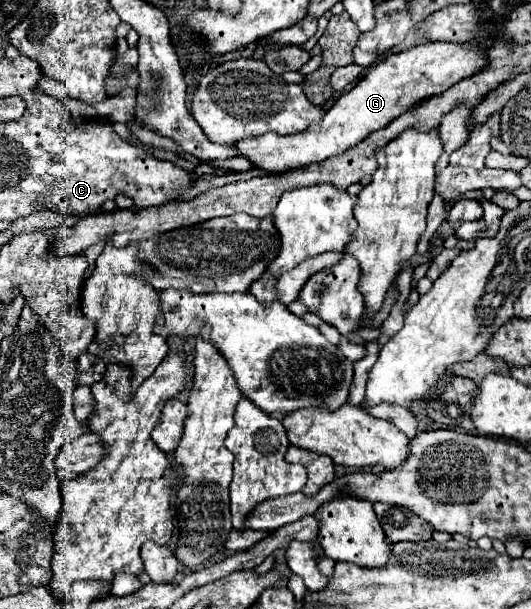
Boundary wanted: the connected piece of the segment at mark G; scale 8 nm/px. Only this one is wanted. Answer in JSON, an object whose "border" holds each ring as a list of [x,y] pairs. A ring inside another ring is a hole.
{"border":[[[426,42],[420,46],[414,46],[410,50],[398,52],[382,60],[378,66],[368,68],[366,76],[358,80],[346,94],[342,94],[336,104],[326,112],[322,124],[310,126],[308,130],[292,136],[280,136],[280,134],[264,134],[264,136],[252,136],[242,138],[234,144],[234,148],[250,160],[254,168],[282,174],[294,168],[304,168],[314,162],[322,162],[334,154],[342,154],[344,150],[356,146],[360,140],[364,140],[370,132],[380,130],[388,126],[394,118],[404,114],[414,104],[442,94],[462,78],[470,78],[484,66],[486,54],[472,50],[464,44],[450,44],[450,42]]]}

